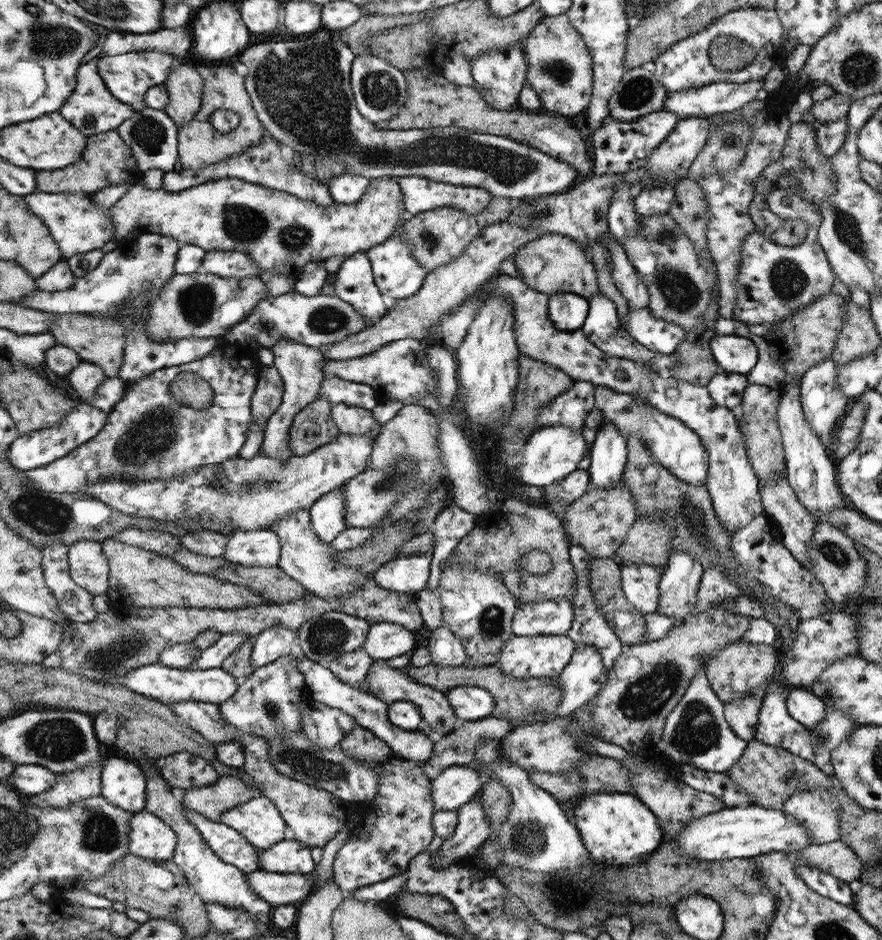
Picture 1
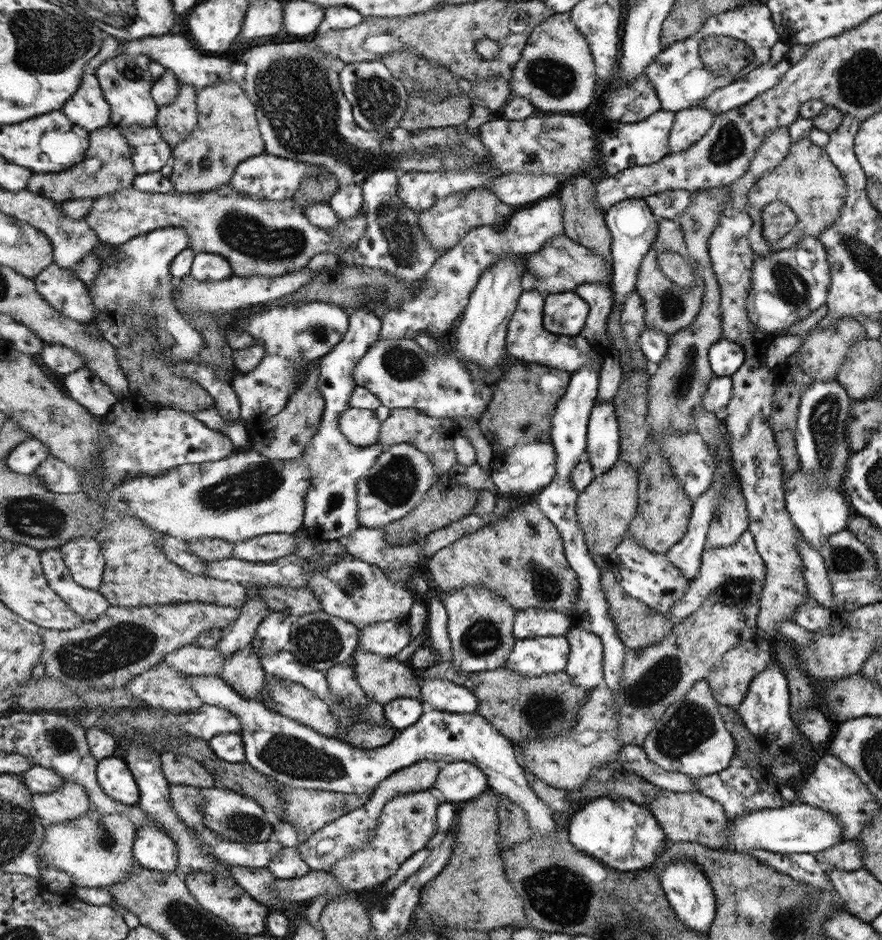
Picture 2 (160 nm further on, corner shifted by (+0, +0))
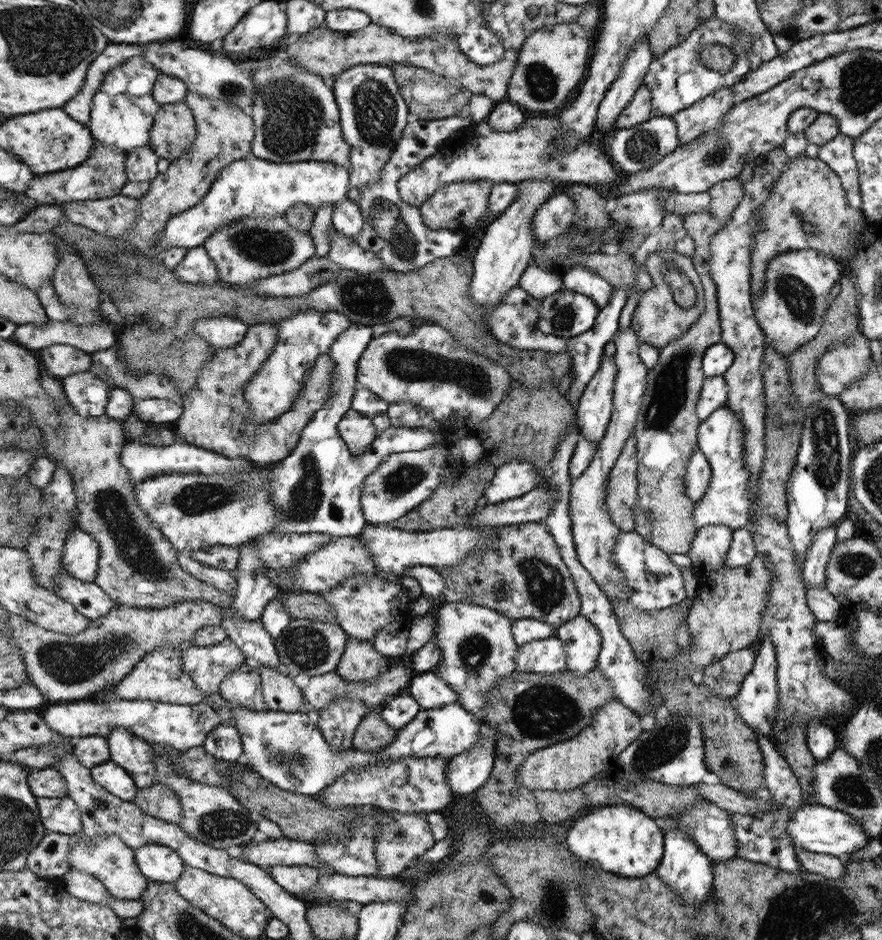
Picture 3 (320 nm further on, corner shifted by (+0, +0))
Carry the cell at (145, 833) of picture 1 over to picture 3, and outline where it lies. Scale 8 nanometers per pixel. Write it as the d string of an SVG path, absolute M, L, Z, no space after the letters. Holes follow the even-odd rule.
M151 842L136 850L136 859L141 873L154 882L172 882L181 878L185 863L173 847Z

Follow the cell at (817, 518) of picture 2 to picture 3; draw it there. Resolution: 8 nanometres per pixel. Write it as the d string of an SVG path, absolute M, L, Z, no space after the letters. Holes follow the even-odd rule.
M839 522L819 530L813 538L803 563L803 578L805 587L823 586L826 582L825 570L835 546L836 528Z

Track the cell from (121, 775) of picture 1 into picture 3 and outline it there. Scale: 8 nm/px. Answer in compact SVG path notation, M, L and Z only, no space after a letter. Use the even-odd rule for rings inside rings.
M106 761L92 769L92 777L100 786L123 801L133 801L137 796L137 783L125 767Z

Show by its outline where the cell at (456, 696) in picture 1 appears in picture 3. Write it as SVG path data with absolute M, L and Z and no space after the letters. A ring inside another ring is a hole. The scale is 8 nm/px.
M434 672L416 673L409 683L410 696L424 710L459 703L459 698Z

